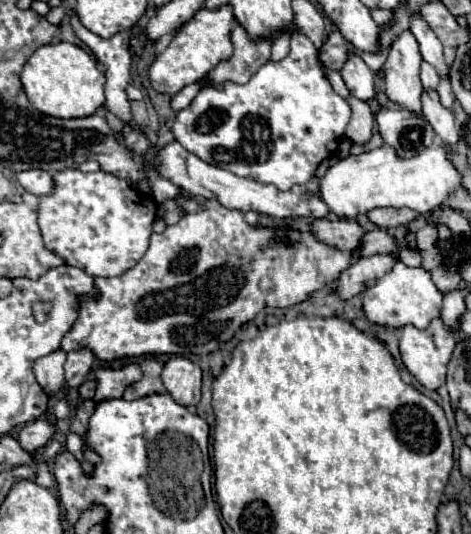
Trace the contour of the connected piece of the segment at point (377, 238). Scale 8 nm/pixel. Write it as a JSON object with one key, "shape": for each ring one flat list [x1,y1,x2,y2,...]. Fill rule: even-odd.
{"shape":[[376,228,372,232,368,232,364,236,364,244,360,252,354,252,354,258,358,256,374,256,374,254,390,254,390,252,398,252,398,242,396,238,392,238,386,230]]}

